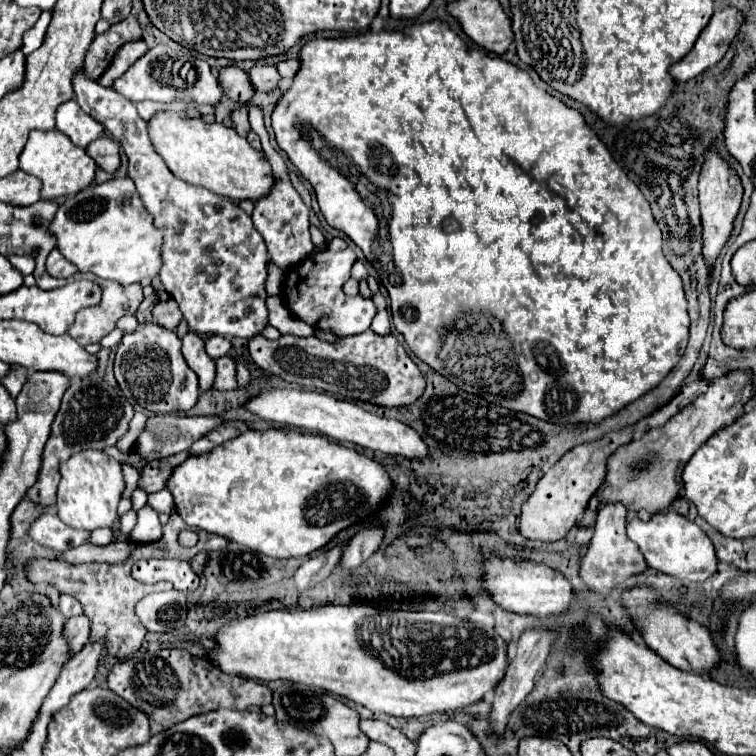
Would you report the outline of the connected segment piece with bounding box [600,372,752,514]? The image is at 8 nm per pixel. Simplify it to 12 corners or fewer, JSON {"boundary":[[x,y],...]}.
{"boundary":[[752,374],[708,392],[608,460],[600,502],[666,510],[682,468],[744,412]]}

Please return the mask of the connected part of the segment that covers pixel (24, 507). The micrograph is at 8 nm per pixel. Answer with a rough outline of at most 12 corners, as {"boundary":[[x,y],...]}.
{"boundary":[[24,498],[10,520],[10,538],[26,536],[28,526],[44,514]]}

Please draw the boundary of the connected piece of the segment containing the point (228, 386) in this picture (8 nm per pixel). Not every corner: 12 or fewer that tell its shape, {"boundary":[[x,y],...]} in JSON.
{"boundary":[[230,356],[216,360],[214,388],[234,390],[236,366]]}

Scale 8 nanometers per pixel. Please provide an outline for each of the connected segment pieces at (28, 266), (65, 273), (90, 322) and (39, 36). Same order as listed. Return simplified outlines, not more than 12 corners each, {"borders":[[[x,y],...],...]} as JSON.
{"borders":[[[12,255],[10,263],[23,275],[33,273],[32,256]],[[54,248],[46,258],[46,272],[70,278],[76,268]],[[104,280],[100,304],[80,310],[68,334],[100,342],[143,300],[140,284]],[[42,12],[38,22],[24,34],[20,50],[32,54],[42,46],[52,12]]]}

